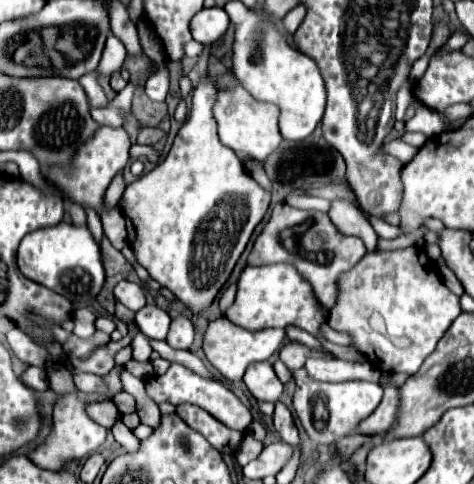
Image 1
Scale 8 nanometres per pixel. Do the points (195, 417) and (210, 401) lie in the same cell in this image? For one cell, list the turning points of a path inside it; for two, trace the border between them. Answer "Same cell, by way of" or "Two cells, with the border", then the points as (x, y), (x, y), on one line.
Two cells, with the border (177, 407), (185, 403), (196, 405), (212, 414), (216, 420), (225, 424), (228, 428), (245, 433)

